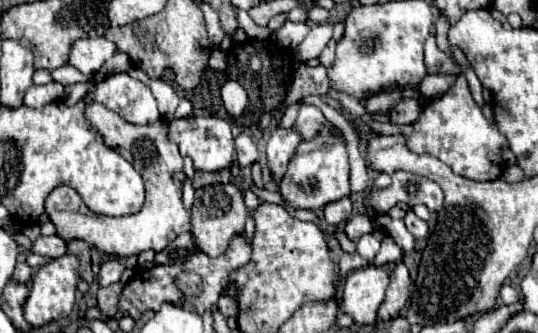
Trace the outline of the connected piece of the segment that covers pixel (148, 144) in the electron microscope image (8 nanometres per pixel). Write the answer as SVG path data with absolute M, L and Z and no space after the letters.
M98 102L86 104L86 118L94 124L94 130L102 132L106 144L118 150L142 174L146 186L146 202L136 214L104 216L104 214L94 214L74 188L58 186L46 198L46 212L54 222L58 236L62 236L64 240L72 240L72 238L86 240L94 248L116 256L134 256L144 250L156 250L156 252L164 250L176 236L192 228L190 214L184 210L182 204L180 184L176 184L174 180L176 172L182 174L184 160L176 144L168 140L168 122L160 118L154 124L136 126L126 122L118 112Z

